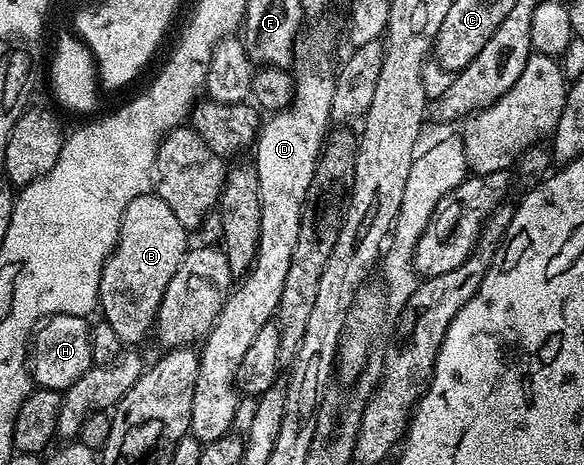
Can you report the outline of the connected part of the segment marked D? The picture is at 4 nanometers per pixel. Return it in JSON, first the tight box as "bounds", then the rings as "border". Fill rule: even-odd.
{"bounds":[189,39,336,446],"border":[[[314,39],[307,49],[299,48],[296,60],[292,66],[294,79],[294,98],[290,106],[279,113],[271,113],[261,122],[258,139],[252,146],[252,164],[258,172],[260,183],[260,239],[254,262],[250,269],[237,282],[236,288],[227,296],[223,309],[211,327],[205,340],[201,342],[198,355],[198,374],[196,375],[196,391],[192,395],[192,419],[190,420],[189,436],[208,446],[221,437],[227,436],[234,426],[234,416],[238,406],[239,390],[236,388],[236,378],[240,359],[244,359],[252,339],[260,332],[260,327],[271,324],[275,320],[280,303],[280,295],[284,291],[284,279],[288,275],[288,267],[292,263],[292,251],[296,248],[296,235],[300,235],[300,223],[304,210],[308,205],[310,184],[314,178],[314,169],[318,166],[318,156],[323,151],[324,142],[328,136],[328,122],[332,107],[332,91],[336,76],[335,62],[330,62],[326,53],[326,45],[322,39]]]}

